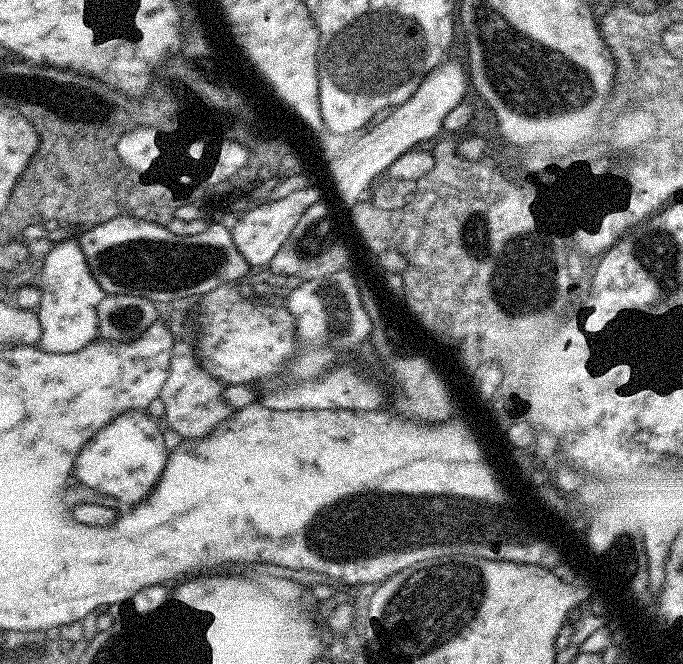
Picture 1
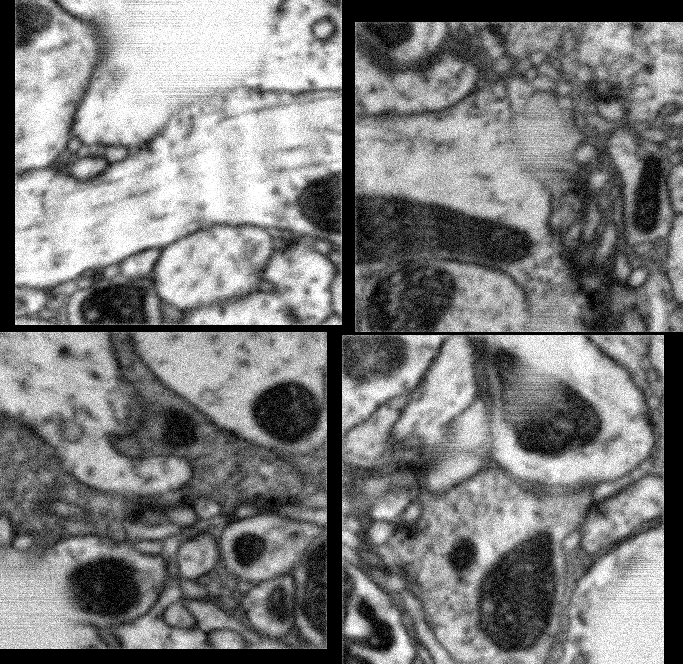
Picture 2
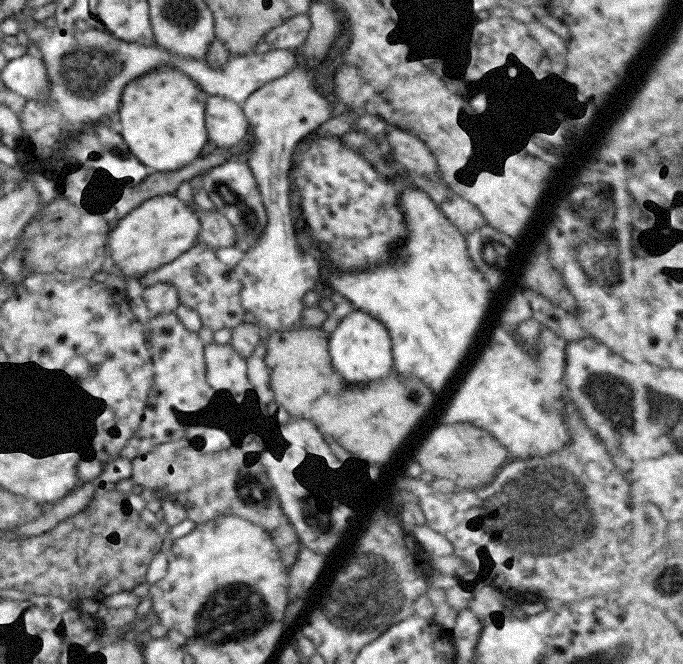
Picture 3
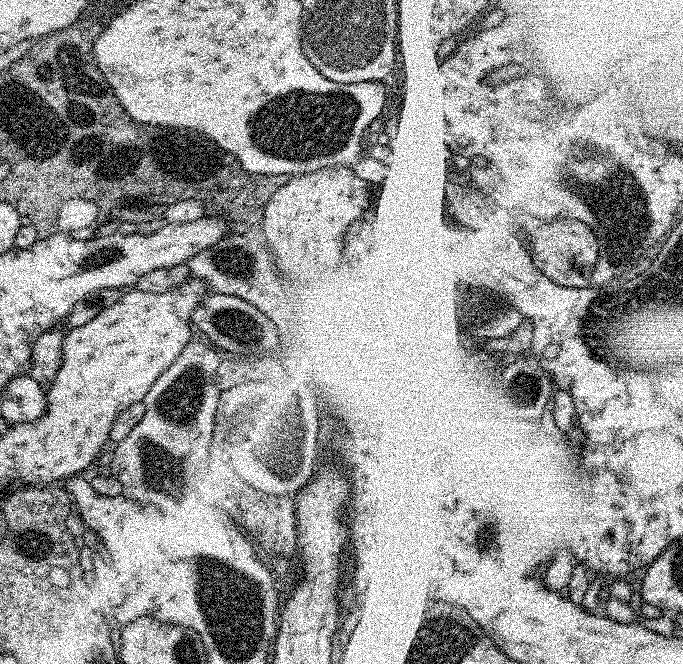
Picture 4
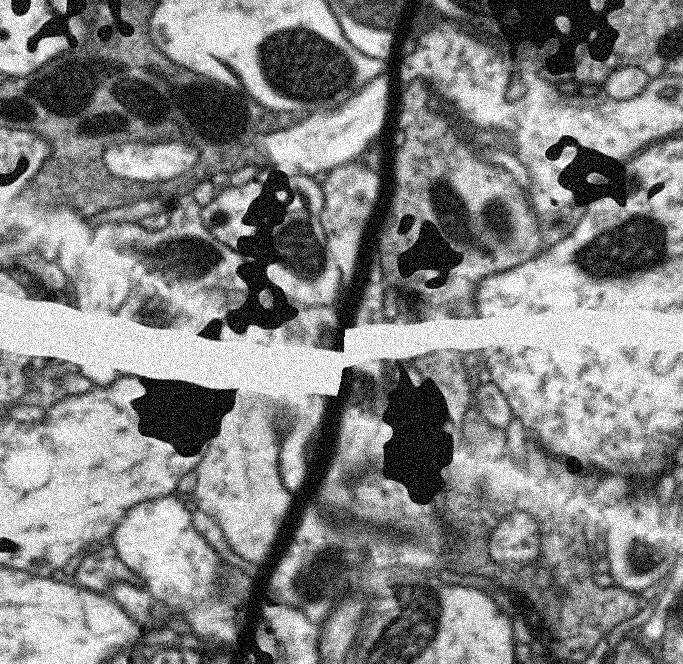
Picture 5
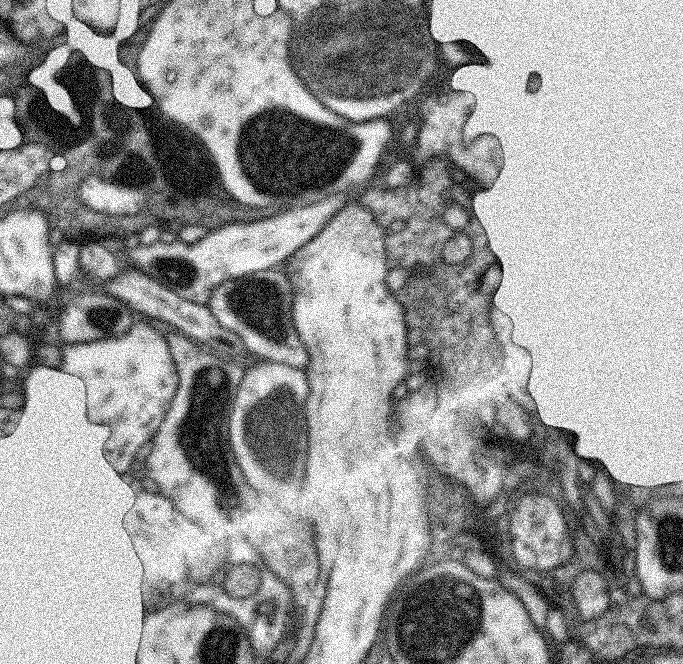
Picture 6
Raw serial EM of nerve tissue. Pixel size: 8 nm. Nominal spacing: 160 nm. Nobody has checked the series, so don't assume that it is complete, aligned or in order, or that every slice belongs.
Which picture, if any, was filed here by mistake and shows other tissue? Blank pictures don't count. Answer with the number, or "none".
3

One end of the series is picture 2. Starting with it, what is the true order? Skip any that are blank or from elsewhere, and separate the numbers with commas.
2, 1, 5, 6, 4

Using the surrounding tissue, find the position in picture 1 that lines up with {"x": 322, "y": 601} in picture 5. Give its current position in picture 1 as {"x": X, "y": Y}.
{"x": 353, "y": 548}

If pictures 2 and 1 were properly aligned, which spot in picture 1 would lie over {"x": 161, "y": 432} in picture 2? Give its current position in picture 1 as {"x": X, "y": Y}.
{"x": 232, "y": 109}

